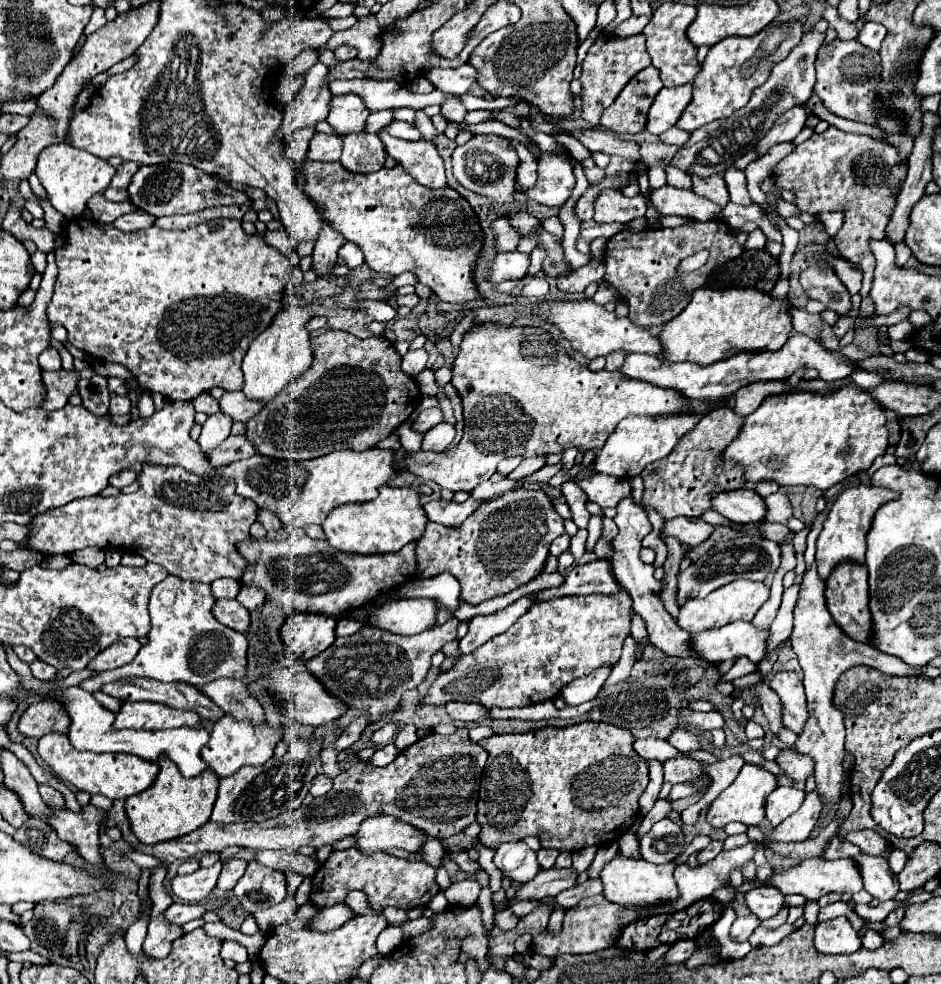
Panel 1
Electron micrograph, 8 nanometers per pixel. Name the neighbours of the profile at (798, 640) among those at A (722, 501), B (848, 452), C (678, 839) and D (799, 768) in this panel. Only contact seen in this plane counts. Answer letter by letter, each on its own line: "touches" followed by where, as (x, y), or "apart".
A: apart
B: apart
C: apart
D: touches (809, 757)

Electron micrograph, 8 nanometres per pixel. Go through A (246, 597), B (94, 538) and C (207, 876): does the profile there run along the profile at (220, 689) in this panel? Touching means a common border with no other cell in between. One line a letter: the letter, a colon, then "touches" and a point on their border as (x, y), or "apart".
A: apart
B: apart
C: apart

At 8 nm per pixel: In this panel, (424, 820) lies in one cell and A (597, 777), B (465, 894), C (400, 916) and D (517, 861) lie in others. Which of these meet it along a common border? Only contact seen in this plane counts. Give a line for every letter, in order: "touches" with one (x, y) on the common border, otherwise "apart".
A: touches (481, 778)
B: apart
C: apart
D: apart

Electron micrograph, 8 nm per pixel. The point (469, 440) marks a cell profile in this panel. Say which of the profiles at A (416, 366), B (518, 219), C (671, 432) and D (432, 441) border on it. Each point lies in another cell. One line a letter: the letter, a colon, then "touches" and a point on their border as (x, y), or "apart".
A: apart
B: apart
C: touches (638, 415)
D: touches (433, 451)

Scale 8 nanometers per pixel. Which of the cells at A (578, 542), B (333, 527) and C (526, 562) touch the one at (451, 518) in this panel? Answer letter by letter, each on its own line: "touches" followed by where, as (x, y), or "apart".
A: apart
B: touches (425, 512)
C: touches (460, 523)

